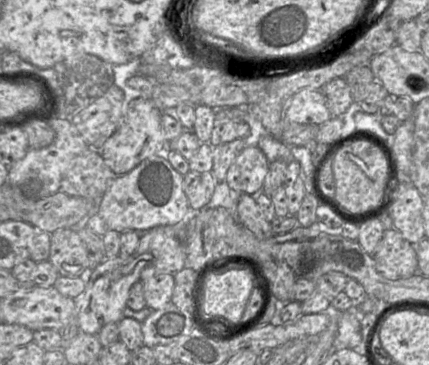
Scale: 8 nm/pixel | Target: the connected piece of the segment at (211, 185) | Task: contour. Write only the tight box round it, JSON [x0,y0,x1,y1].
[183,171,218,212]

